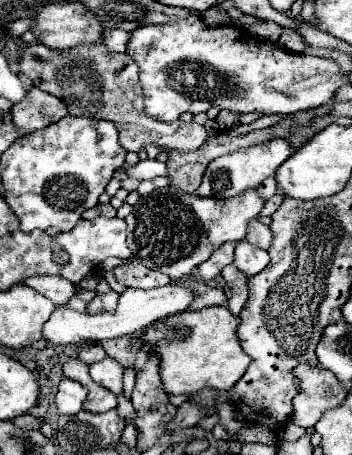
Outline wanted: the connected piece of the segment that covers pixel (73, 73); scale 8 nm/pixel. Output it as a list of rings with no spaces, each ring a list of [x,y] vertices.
[[[40,43],[22,49],[20,71],[32,79],[36,87],[58,97],[70,111],[70,115],[106,119],[112,121],[120,133],[120,145],[126,151],[142,151],[146,145],[156,145],[160,149],[196,151],[208,133],[202,125],[180,119],[164,123],[152,119],[144,113],[142,87],[138,83],[138,67],[128,59],[126,53],[112,55],[102,43],[80,45],[72,49],[48,49]]]

